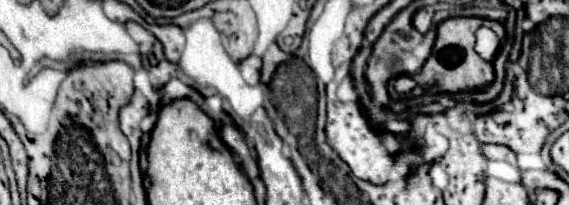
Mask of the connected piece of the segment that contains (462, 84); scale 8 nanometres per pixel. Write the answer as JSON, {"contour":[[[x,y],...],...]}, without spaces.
{"contour":[[[447,18],[437,28],[437,40],[435,40],[431,58],[425,62],[423,70],[413,76],[413,80],[419,86],[437,84],[437,86],[441,86],[441,92],[449,92],[449,94],[485,90],[495,80],[495,72],[493,72],[493,62],[483,60],[475,52],[475,30],[481,24],[493,28],[501,38],[505,38],[505,28],[497,20],[489,20],[489,18]]]}

